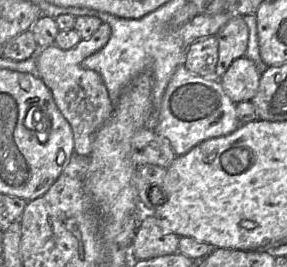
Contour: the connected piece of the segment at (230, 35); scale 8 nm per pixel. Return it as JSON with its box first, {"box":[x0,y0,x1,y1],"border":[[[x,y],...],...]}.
{"box":[215,16,249,77],"border":[[[234,16],[216,34],[219,57],[215,77],[222,77],[234,60],[244,57],[248,47],[249,30],[243,16]]]}

